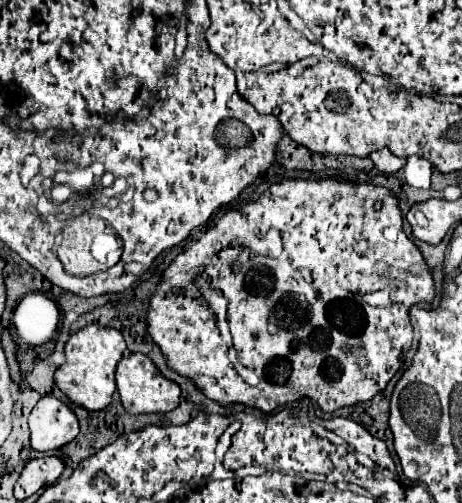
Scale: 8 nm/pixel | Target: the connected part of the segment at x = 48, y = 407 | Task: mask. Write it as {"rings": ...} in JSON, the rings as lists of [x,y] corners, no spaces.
{"rings":[[[41,398],[29,416],[29,446],[37,452],[53,452],[73,442],[79,434],[77,416],[57,398]]]}

